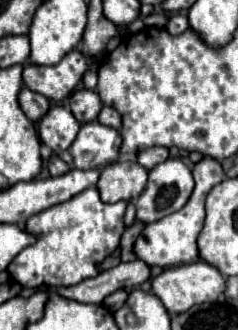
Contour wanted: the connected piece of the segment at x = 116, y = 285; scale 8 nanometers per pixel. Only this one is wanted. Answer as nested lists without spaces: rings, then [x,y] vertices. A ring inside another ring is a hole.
[[[132,260],[132,262],[120,262],[118,266],[100,272],[94,278],[86,278],[76,286],[68,288],[54,288],[64,298],[74,298],[76,302],[86,304],[102,304],[106,296],[120,288],[134,288],[140,286],[150,278],[150,266],[144,260]]]

